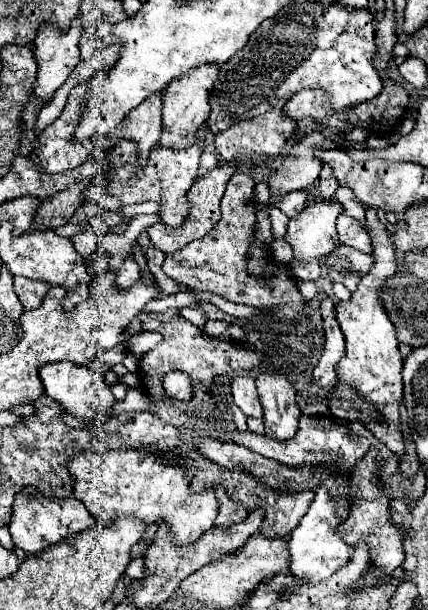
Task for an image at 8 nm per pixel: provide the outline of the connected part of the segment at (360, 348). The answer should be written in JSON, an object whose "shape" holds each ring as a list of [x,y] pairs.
{"shape":[[[375,209],[365,211],[365,225],[373,243],[373,267],[367,275],[361,277],[361,283],[357,291],[351,295],[349,301],[341,301],[335,305],[335,317],[341,325],[341,331],[345,335],[345,357],[337,363],[337,377],[339,383],[351,383],[359,395],[363,395],[369,403],[375,403],[379,411],[383,411],[383,423],[365,423],[367,429],[379,437],[383,445],[387,445],[397,459],[403,455],[403,437],[399,431],[399,407],[403,403],[403,357],[399,351],[399,339],[395,325],[389,321],[389,315],[383,307],[381,293],[385,287],[385,281],[397,273],[397,253],[395,245],[389,239],[387,227],[379,221]]]}

